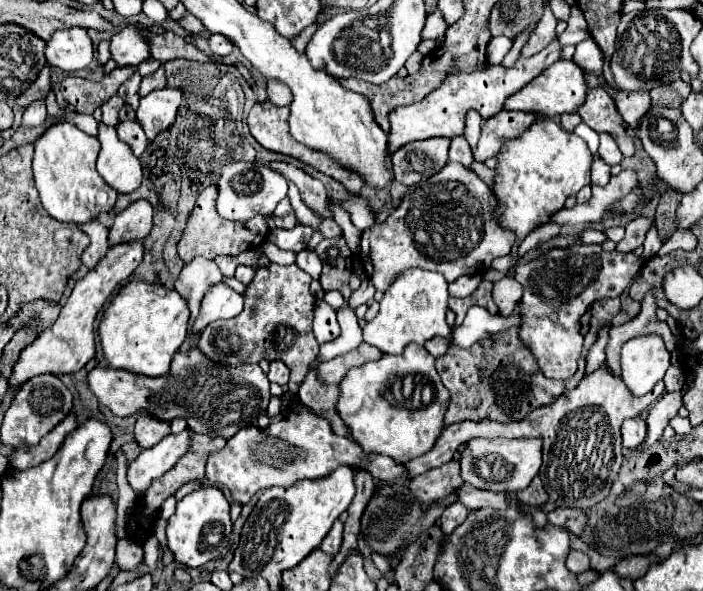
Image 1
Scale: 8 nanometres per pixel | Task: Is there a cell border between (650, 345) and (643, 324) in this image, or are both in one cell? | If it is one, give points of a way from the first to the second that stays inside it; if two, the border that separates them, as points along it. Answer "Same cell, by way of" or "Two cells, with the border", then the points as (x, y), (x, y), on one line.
Two cells, with the border (619, 377), (621, 371), (620, 351), (624, 343), (627, 343), (630, 339), (646, 335), (657, 335), (664, 340), (664, 345), (671, 354)

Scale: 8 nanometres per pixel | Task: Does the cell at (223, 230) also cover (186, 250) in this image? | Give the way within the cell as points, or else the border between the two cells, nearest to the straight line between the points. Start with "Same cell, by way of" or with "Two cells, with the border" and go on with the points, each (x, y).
Same cell, by way of (202, 237)

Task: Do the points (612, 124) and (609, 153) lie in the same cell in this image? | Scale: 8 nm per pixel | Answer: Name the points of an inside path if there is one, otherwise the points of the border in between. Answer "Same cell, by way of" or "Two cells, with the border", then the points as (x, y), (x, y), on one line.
Two cells, with the border (599, 134), (608, 133), (608, 135), (611, 135), (613, 138), (615, 138), (616, 143), (620, 148), (620, 151), (623, 153), (623, 158)

